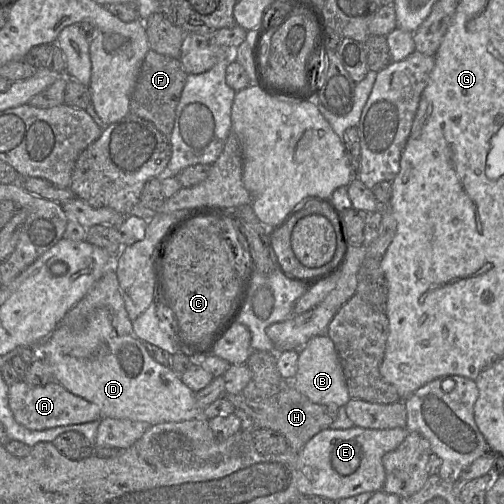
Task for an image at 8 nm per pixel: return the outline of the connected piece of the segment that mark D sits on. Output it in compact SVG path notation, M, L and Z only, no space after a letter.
M107 308L95 310L83 330L72 330L65 325L57 328L41 343L32 347L39 357L52 368L54 381L72 394L97 405L103 417L128 419L155 425L164 422L181 422L200 418L195 392L188 388L170 367L155 361L144 343L134 335L119 335L112 325L111 313Z

